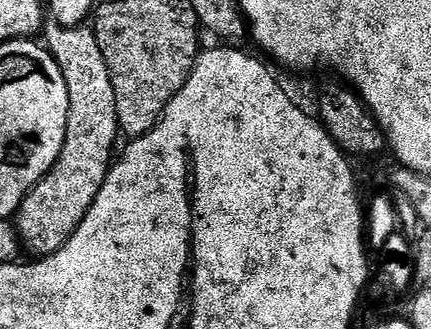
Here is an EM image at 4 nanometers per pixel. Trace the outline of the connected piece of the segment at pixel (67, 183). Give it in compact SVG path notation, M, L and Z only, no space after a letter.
M47 24L44 29L45 48L56 59L68 87L68 127L64 135L64 147L56 163L30 190L16 214L16 228L23 246L34 252L35 258L51 257L84 223L84 215L96 203L100 187L110 174L116 157L114 144L120 140L116 91L112 91L112 75L108 75L108 63L100 51L93 28L69 29L63 25Z

